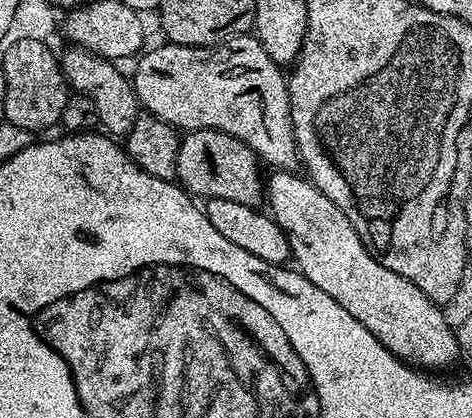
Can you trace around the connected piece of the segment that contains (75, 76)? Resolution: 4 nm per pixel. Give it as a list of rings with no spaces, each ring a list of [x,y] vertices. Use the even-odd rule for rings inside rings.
[[[76,46],[66,47],[66,52],[63,51],[59,56],[59,63],[61,65],[61,72],[65,76],[65,81],[69,83],[70,89],[77,94],[91,94],[93,97],[93,109],[97,111],[97,123],[108,135],[114,138],[124,138],[128,136],[129,132],[135,126],[137,117],[139,115],[139,105],[137,102],[137,95],[133,89],[130,77],[125,76],[120,72],[118,65],[111,60],[105,60],[102,56],[95,56],[92,52],[85,48],[78,48]]]

